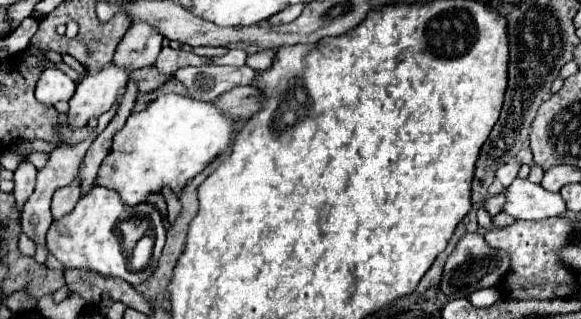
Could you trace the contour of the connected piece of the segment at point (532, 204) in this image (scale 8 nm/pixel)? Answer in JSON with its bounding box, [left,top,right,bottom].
[503,178,565,220]

